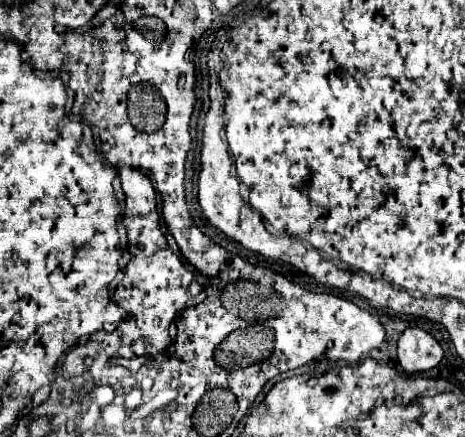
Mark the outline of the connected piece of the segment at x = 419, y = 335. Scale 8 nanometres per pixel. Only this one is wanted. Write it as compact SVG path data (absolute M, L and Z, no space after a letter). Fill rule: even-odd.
M406 328L398 340L398 362L408 374L426 372L440 364L444 350L438 340L422 328Z

